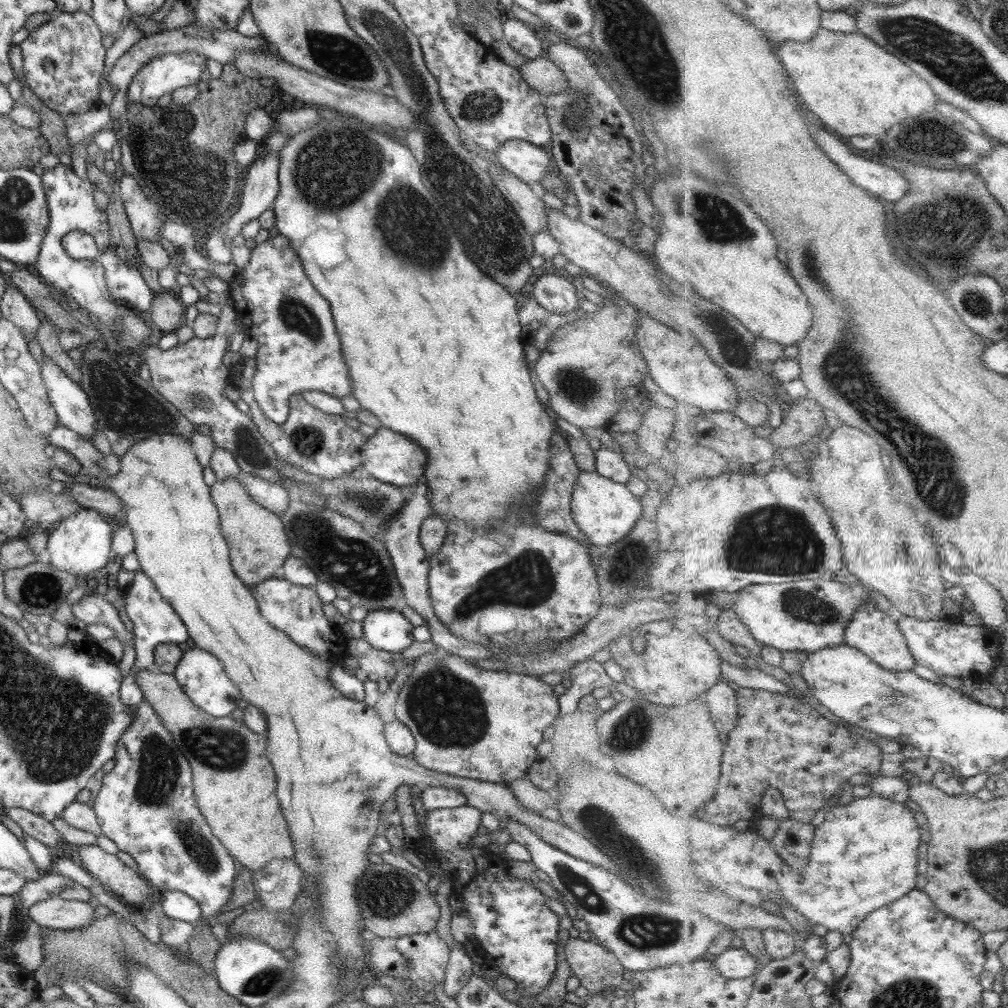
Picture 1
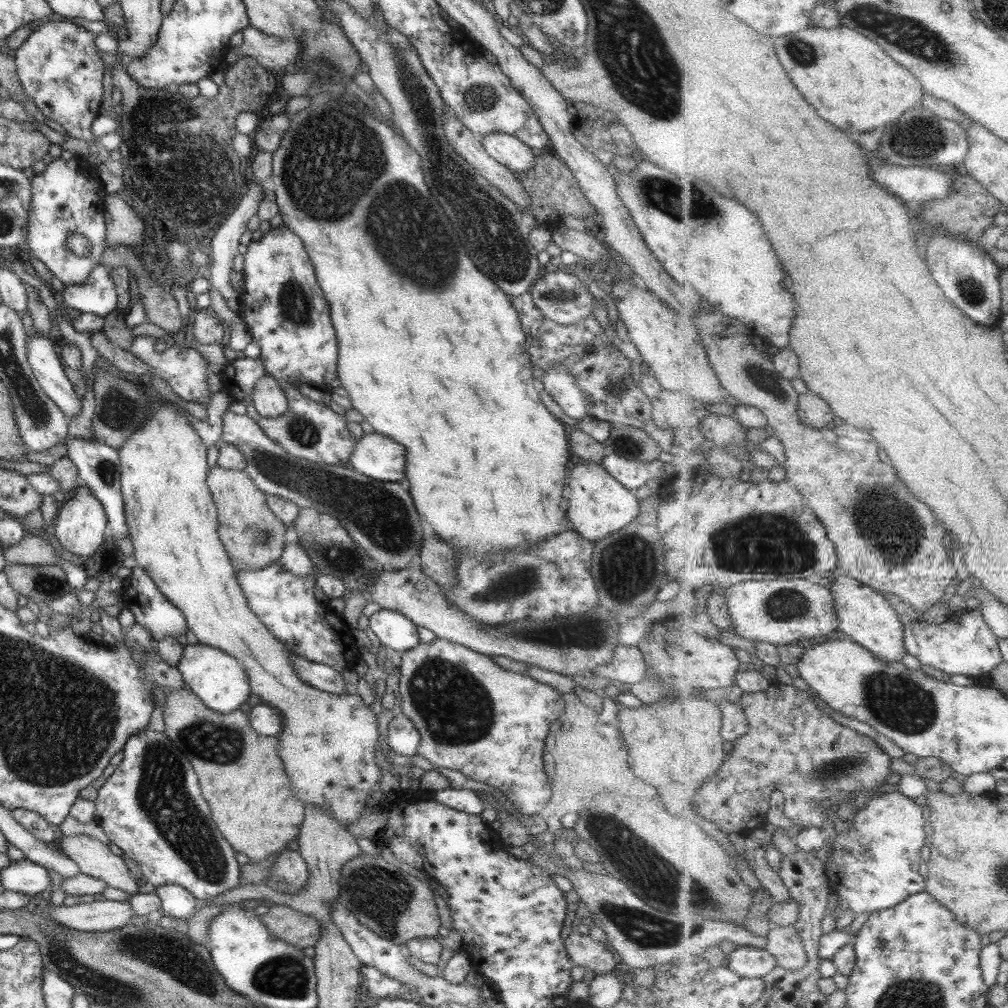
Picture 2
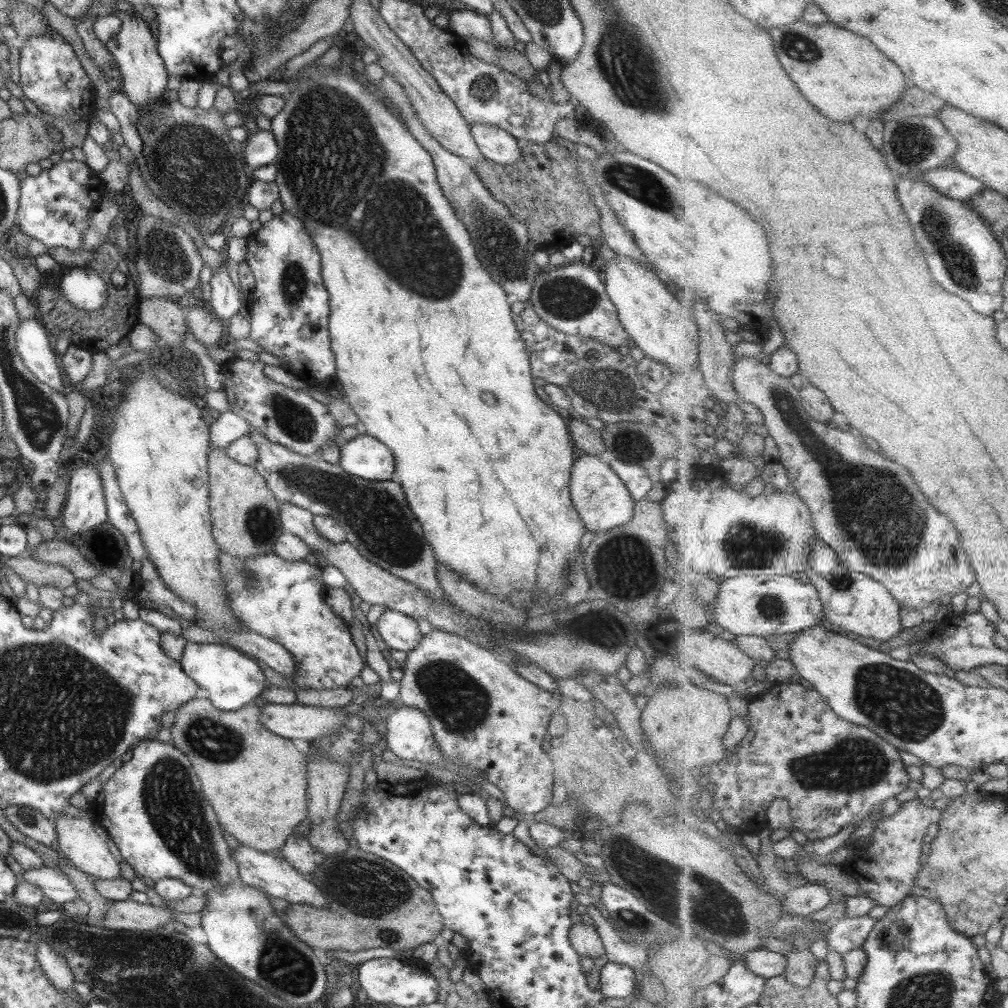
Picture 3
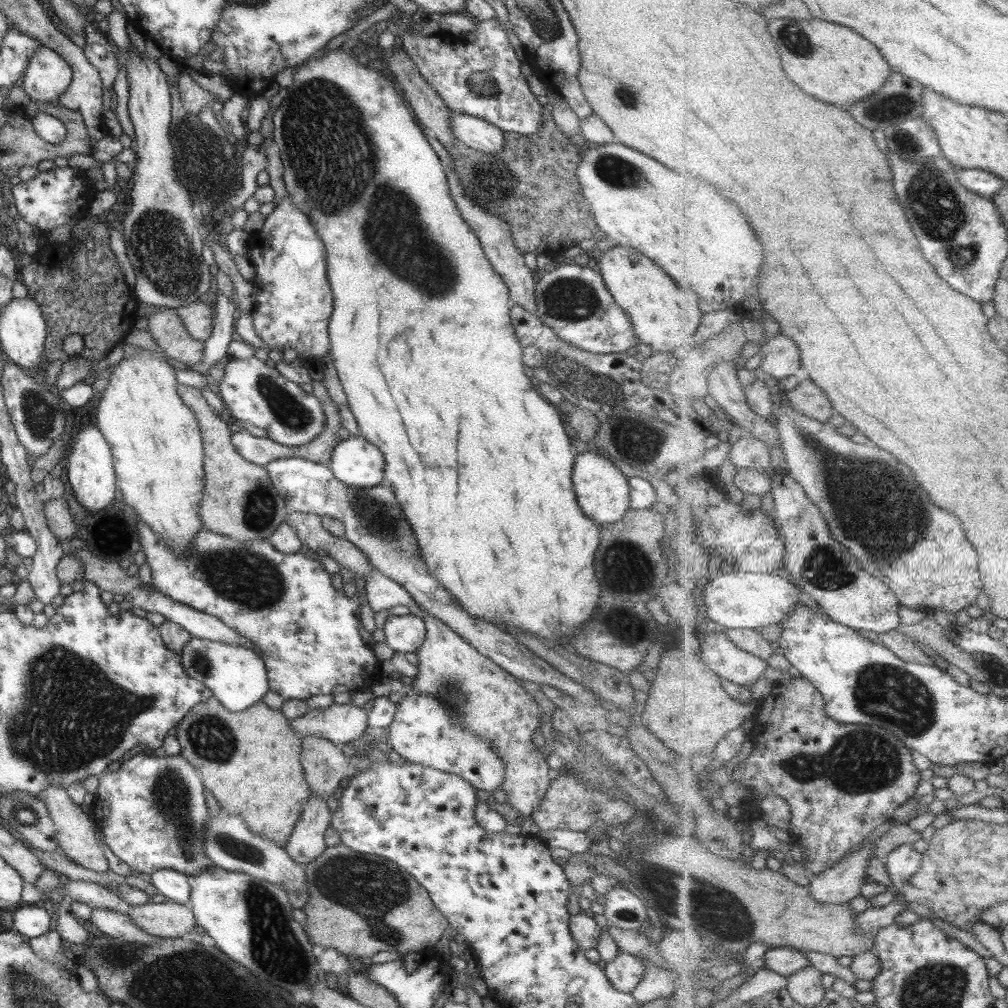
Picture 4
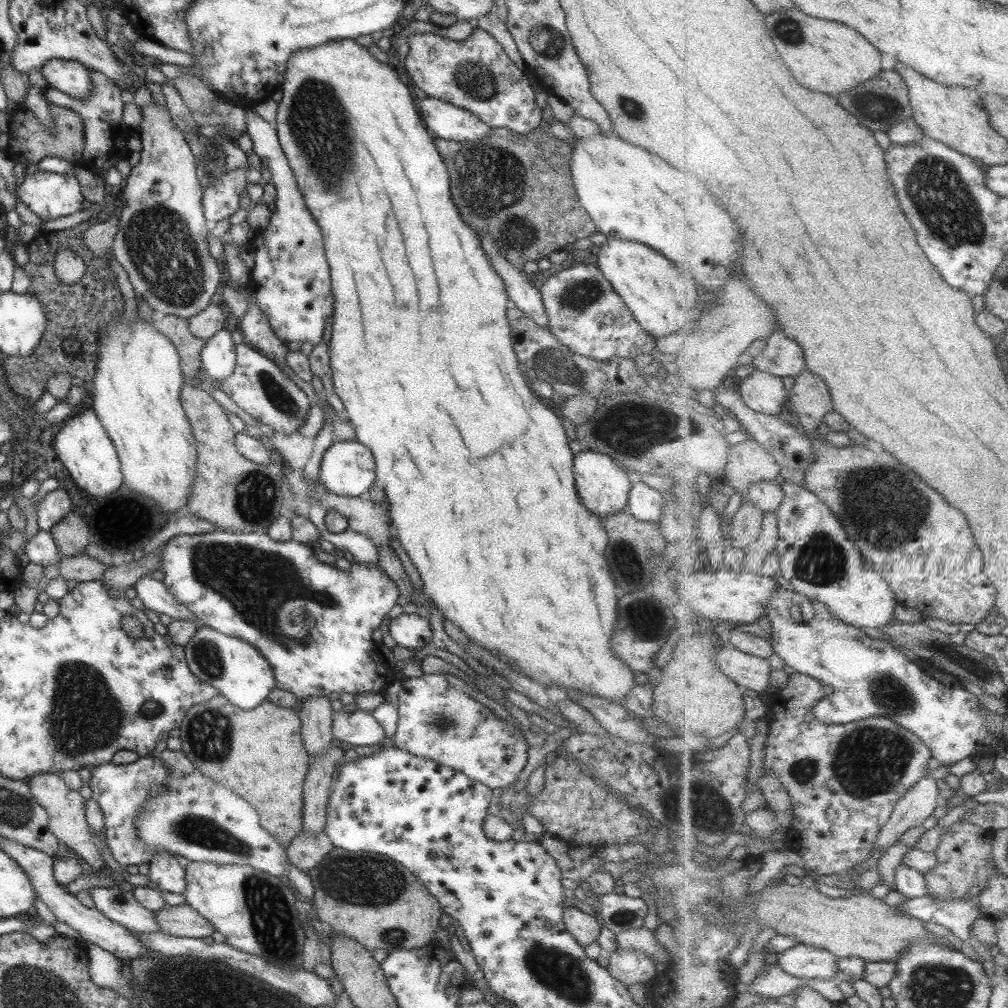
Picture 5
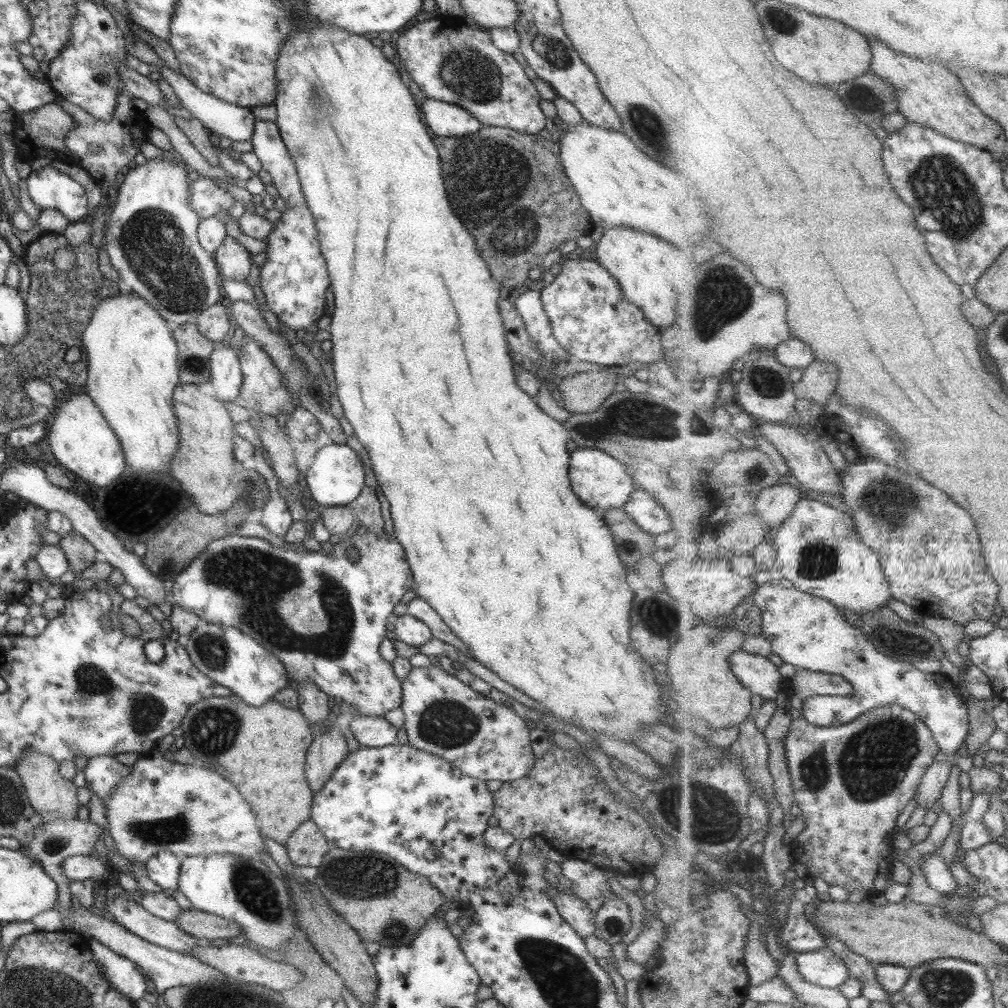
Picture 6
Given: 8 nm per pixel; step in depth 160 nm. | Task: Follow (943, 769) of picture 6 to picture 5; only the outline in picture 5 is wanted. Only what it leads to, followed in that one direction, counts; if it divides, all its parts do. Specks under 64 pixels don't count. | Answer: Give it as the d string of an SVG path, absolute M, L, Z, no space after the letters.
M925 777L923 780L920 780L915 786L911 787L910 791L907 791L905 796L902 796L901 800L898 800L894 808L894 814L891 815L886 826L879 831L878 840L874 844L874 848L877 851L889 848L889 846L899 842L901 836L908 830L920 827L931 814L934 814L941 799L942 796L937 779Z

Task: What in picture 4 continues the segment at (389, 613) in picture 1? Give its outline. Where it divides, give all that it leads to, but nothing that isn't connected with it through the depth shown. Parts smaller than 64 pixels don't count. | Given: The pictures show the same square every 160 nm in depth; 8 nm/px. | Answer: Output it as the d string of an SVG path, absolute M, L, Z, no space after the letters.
M388 615L383 625L385 644L393 651L400 653L415 653L425 637L422 620L417 616Z

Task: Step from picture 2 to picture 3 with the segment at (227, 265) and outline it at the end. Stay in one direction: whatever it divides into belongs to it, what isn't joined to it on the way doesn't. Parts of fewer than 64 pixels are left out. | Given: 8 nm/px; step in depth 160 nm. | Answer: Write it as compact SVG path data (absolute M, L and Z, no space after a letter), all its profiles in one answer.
M223 265L218 270L213 270L208 283L211 288L208 306L213 314L225 323L238 312L243 297L240 296L236 281Z

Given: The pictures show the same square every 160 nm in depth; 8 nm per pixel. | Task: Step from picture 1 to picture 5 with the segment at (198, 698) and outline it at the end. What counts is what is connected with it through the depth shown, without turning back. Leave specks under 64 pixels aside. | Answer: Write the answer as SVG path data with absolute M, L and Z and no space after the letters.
M198 626L182 650L191 675L215 688L219 695L241 710L254 709L265 701L267 694L275 688L271 667L255 648L243 640L221 635L205 626Z

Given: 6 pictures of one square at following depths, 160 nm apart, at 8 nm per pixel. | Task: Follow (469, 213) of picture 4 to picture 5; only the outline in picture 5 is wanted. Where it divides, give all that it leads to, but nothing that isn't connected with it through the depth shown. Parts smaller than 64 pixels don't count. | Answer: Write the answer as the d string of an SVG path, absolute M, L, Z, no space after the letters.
M480 236L480 247L488 258L492 270L503 281L508 300L513 302L524 315L527 315L537 326L547 328L546 314L542 305L540 292L532 284L532 279L523 271L517 272L507 260L501 258L492 236Z

